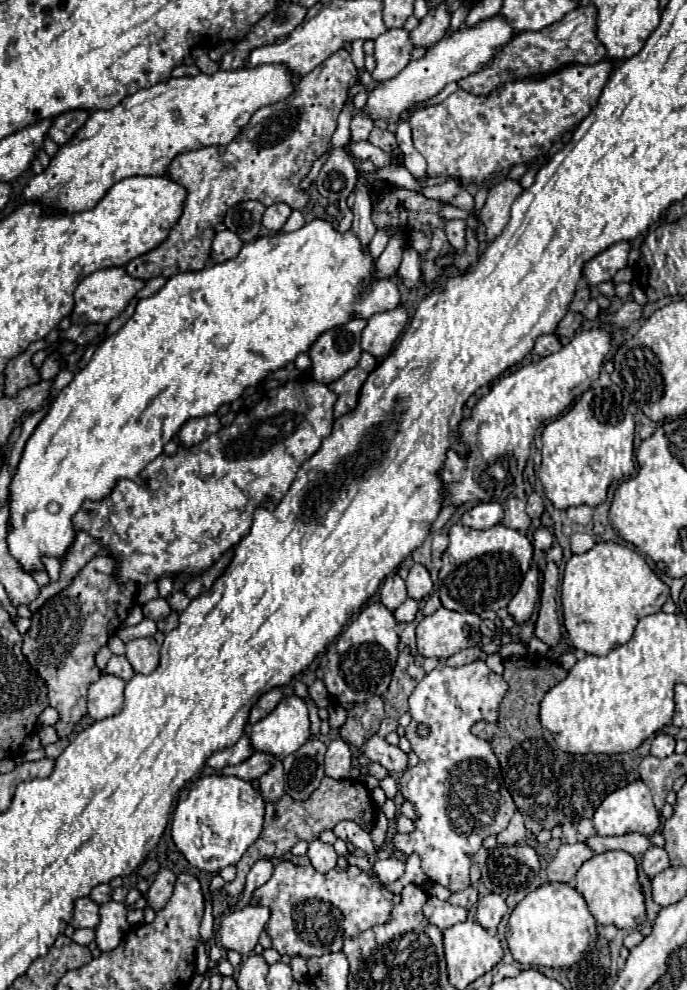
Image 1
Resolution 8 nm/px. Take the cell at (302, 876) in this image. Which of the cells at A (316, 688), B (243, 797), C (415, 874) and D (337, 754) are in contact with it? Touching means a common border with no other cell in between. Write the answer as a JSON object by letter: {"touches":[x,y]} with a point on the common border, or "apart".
{"A":"apart","B":"apart","C":{"touches":[390,891]},"D":"apart"}

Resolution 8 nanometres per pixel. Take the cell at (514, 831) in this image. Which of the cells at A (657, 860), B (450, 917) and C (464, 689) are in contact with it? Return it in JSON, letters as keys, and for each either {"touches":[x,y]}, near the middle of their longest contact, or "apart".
{"A":"apart","B":"apart","C":{"touches":[507,823]}}

